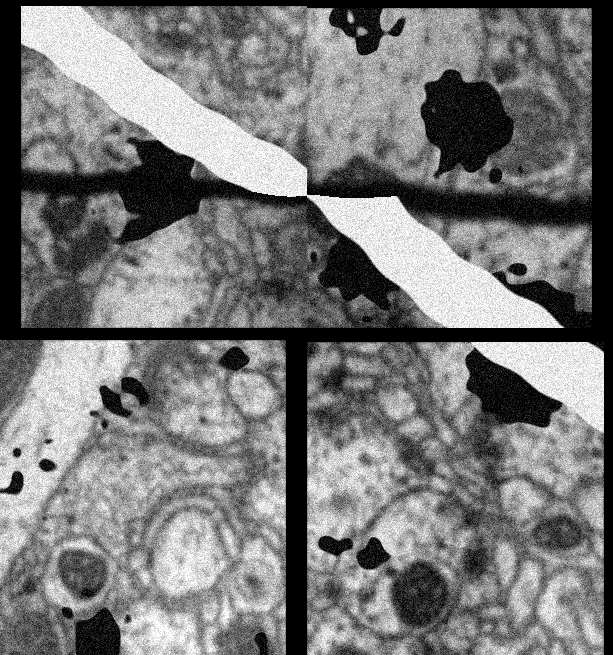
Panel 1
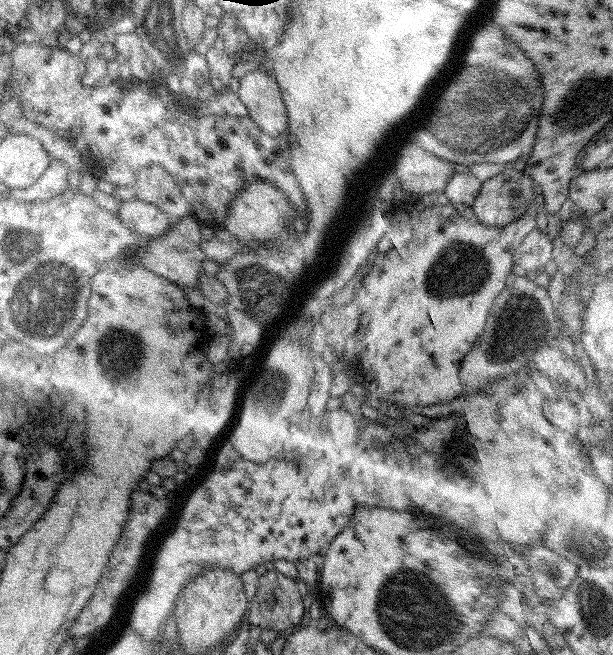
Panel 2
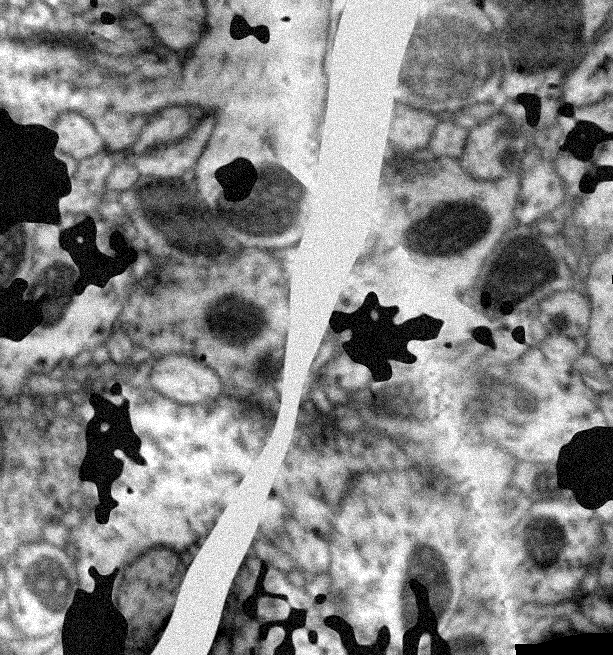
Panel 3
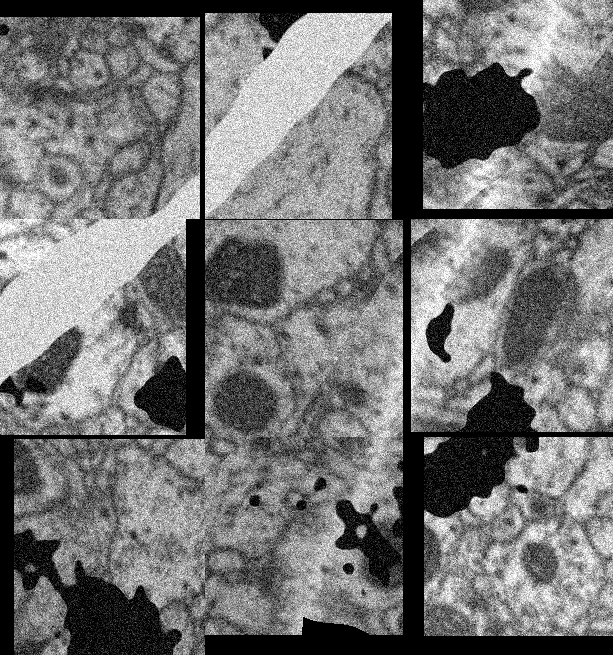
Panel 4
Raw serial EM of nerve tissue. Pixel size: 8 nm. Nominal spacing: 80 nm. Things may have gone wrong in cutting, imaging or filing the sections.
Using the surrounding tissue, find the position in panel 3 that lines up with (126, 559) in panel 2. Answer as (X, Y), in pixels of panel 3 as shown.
(19, 498)

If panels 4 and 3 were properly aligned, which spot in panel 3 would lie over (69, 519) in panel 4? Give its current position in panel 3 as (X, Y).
(25, 435)

